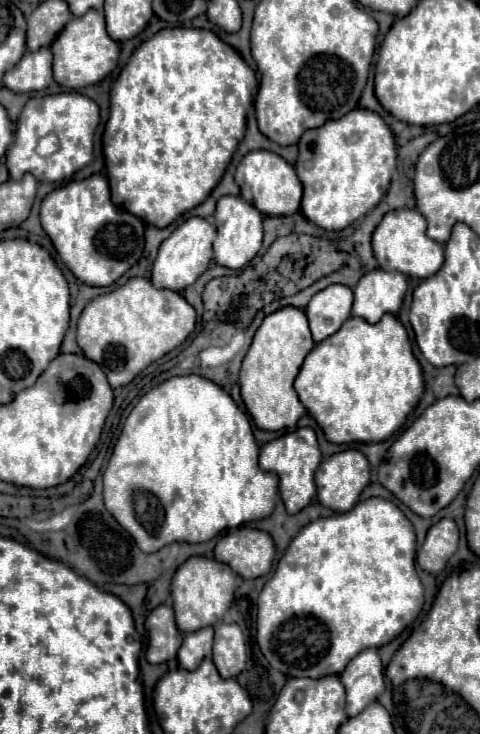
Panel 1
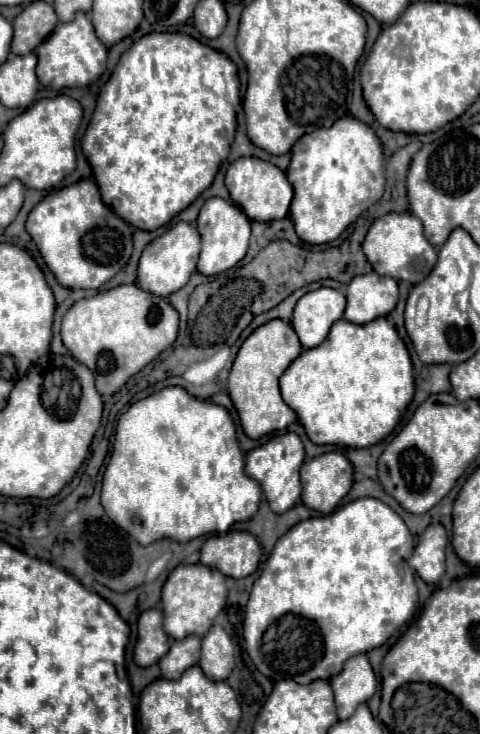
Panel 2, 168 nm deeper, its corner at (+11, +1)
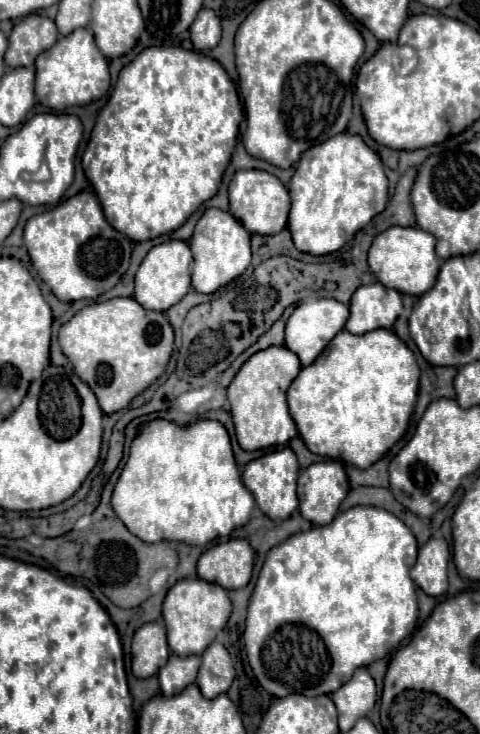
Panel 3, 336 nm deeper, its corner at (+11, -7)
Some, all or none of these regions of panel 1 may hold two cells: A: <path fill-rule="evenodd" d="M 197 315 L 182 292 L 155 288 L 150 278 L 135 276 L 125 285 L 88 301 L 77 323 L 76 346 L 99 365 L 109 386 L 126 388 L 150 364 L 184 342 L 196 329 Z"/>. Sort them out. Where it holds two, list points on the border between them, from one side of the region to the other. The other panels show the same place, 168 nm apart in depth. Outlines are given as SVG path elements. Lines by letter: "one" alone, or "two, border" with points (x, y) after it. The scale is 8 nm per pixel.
A: one

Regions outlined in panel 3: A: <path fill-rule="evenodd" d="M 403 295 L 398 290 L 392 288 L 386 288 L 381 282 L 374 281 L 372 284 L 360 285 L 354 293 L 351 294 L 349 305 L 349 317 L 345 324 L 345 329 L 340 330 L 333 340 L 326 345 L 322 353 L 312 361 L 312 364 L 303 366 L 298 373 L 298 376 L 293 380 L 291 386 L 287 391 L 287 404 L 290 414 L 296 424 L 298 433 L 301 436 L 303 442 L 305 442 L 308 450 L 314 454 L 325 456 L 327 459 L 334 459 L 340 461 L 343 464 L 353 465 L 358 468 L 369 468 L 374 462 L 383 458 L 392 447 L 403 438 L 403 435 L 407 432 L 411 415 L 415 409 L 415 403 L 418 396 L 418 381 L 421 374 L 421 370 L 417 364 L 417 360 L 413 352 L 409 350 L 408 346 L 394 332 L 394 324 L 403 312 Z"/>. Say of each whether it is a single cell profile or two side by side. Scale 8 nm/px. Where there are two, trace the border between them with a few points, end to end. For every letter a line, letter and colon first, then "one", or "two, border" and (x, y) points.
A: two, border (344, 329), (355, 335), (375, 330), (378, 327), (392, 329)

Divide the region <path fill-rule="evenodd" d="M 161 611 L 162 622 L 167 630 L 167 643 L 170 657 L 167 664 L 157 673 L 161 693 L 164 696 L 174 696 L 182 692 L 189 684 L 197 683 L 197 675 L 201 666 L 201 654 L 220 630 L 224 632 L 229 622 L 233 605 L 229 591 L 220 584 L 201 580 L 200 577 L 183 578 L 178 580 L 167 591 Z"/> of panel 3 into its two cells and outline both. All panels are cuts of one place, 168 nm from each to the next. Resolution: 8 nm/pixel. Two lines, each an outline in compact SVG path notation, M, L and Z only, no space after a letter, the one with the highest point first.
M194 577L178 580L167 592L161 617L167 630L169 651L178 656L188 656L189 654L201 656L212 641L218 640L219 636L216 634L220 630L222 632L226 630L233 611L229 591L222 588L220 584Z
M170 653L167 664L157 673L161 693L174 696L182 692L189 684L197 683L197 675L201 666L201 656L189 654L178 656Z

